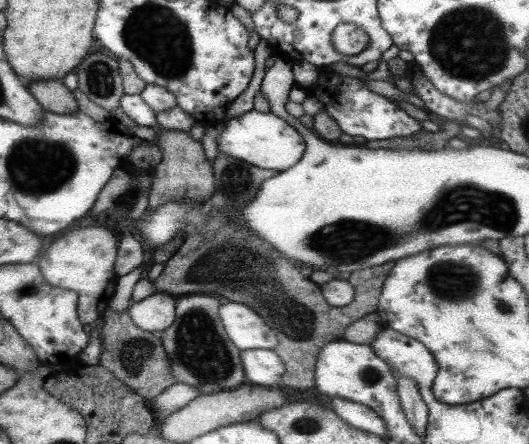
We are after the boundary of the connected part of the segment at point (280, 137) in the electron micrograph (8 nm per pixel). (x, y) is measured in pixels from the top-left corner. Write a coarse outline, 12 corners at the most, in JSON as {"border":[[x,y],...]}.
{"border":[[272,111],[227,121],[218,150],[258,168],[288,170],[303,136]]}

